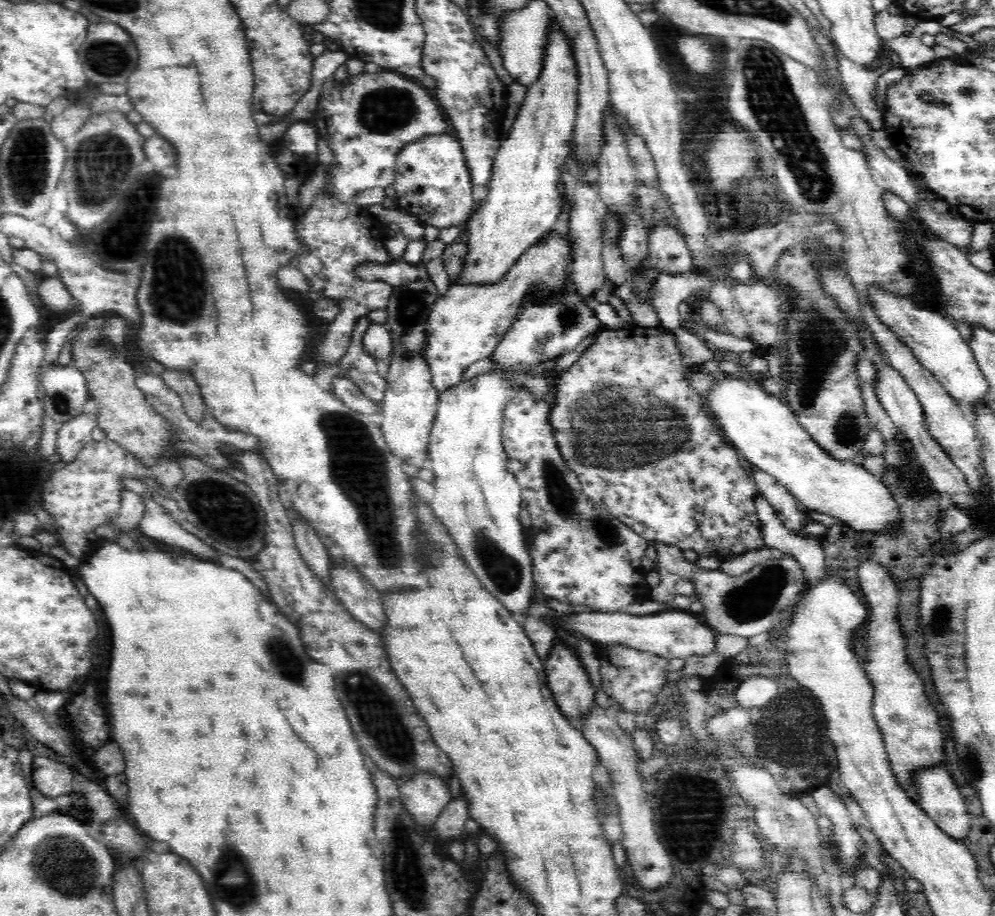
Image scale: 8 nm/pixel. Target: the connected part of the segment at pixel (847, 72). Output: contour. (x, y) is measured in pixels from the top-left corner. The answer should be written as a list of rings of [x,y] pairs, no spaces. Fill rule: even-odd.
[[[836,44],[834,47],[839,58],[840,79],[842,79],[844,91],[873,130],[884,130],[884,115],[874,100],[876,80],[890,68],[897,68],[900,65],[885,60],[879,69],[866,70],[865,67],[846,59],[842,52],[839,52]]]

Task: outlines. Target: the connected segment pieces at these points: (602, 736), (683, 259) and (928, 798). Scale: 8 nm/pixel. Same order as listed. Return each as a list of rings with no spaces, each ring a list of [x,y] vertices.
[[[594,708],[590,718],[584,720],[584,738],[592,748],[596,749],[597,757],[602,760],[610,782],[614,790],[614,802],[618,805],[620,811],[620,823],[622,823],[622,844],[626,848],[626,856],[634,868],[634,874],[638,882],[648,888],[648,890],[658,890],[664,884],[672,880],[672,862],[660,844],[656,834],[654,834],[654,822],[652,818],[652,808],[646,802],[646,794],[642,788],[642,782],[638,780],[638,756],[641,756],[639,749],[632,746],[630,738],[624,734],[624,731],[616,724],[616,720],[606,714],[602,708]]]
[[[656,224],[650,230],[648,252],[648,267],[660,274],[690,274],[694,270],[686,240],[669,224]]]
[[[924,768],[914,780],[922,810],[932,818],[937,828],[960,841],[970,828],[970,815],[958,786],[946,769]]]

